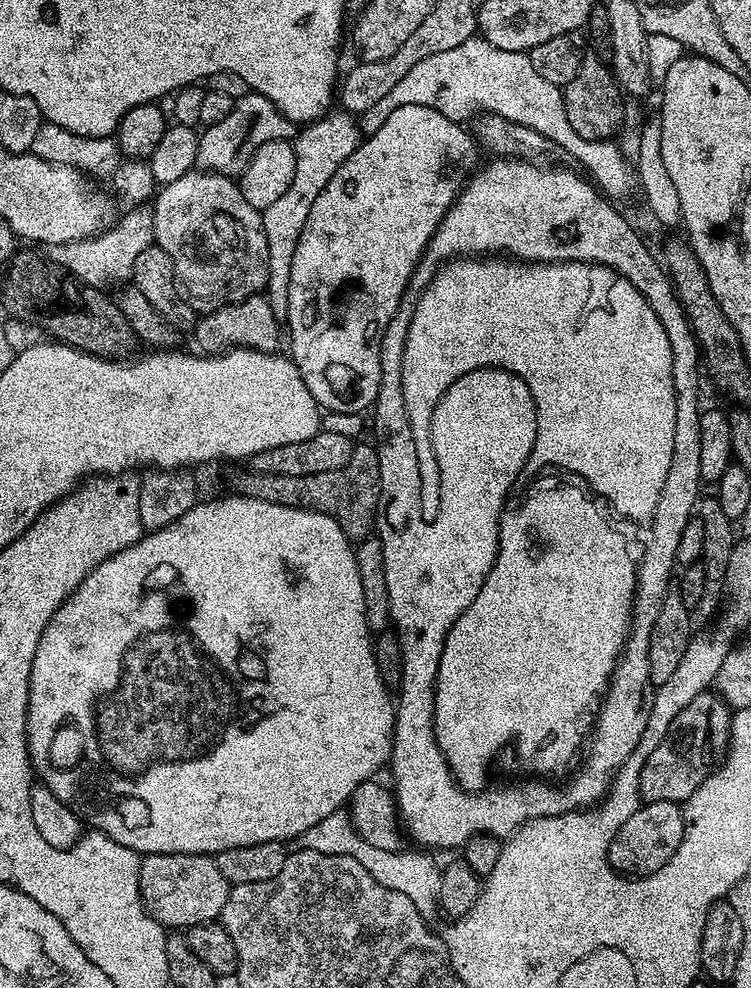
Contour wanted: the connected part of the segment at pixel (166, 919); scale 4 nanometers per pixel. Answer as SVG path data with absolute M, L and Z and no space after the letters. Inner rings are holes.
M158 854L145 855L140 862L140 896L144 900L144 909L163 924L168 930L187 930L199 924L211 924L219 921L222 910L226 906L229 882L218 870L215 859L211 855L198 854Z

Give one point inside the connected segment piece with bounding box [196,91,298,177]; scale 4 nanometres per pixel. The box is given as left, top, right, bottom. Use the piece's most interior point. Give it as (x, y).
(226, 147)

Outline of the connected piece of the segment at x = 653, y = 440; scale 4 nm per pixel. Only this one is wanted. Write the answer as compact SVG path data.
M457 258L437 267L436 277L428 283L426 290L420 295L420 301L416 304L406 334L406 346L402 358L402 398L406 402L406 418L410 418L410 434L414 434L414 450L418 453L418 474L422 478L422 498L418 502L418 507L420 516L429 522L436 517L436 511L440 509L440 471L435 468L432 459L434 410L442 394L446 394L446 390L454 386L454 382L458 382L462 374L479 368L504 368L508 372L513 372L518 378L522 378L526 386L530 386L530 394L534 398L536 407L536 437L534 450L530 450L530 458L524 467L525 473L536 471L539 473L544 470L539 468L544 468L547 464L553 464L556 468L565 468L566 471L573 472L573 474L568 473L573 477L581 476L576 478L583 481L597 497L605 496L618 515L625 516L628 520L651 521L654 510L658 506L658 494L662 494L666 473L670 471L670 458L674 458L674 410L676 409L672 377L674 362L670 354L670 338L666 338L666 330L662 330L662 322L658 314L650 310L650 302L642 298L640 291L625 276L619 276L616 271L604 264L585 264L582 260L537 264L515 258Z

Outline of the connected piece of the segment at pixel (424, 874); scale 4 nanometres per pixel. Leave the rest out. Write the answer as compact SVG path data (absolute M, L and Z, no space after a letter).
M337 810L334 814L330 814L330 818L322 818L318 826L310 826L310 830L306 830L299 836L298 844L300 848L318 850L322 854L354 858L362 862L362 866L366 866L366 870L370 870L370 874L378 882L382 882L382 886L406 894L406 898L414 902L421 916L428 918L431 917L432 911L434 913L437 911L440 903L441 865L439 863L436 865L428 857L431 855L424 850L391 852L390 850L378 850L378 846L370 846L370 842L366 842L356 832L356 828L352 825L352 818L347 811Z

